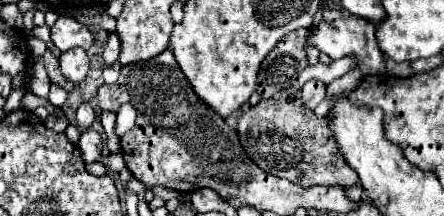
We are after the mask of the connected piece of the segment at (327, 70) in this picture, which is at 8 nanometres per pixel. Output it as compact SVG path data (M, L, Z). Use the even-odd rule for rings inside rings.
M343 57L343 59L339 59L339 61L333 61L331 65L317 63L317 65L313 65L313 67L305 67L305 69L299 73L299 85L305 85L305 83L311 81L311 79L329 85L331 81L339 79L341 75L345 75L345 73L351 71L351 69L355 69L355 57Z

